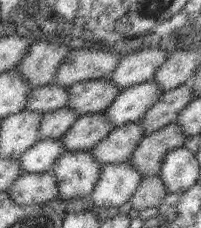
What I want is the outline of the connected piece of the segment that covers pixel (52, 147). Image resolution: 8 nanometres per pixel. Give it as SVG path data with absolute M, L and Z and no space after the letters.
M44 139L34 143L20 159L20 169L23 173L42 173L51 171L56 160L62 156L64 149L60 140Z

